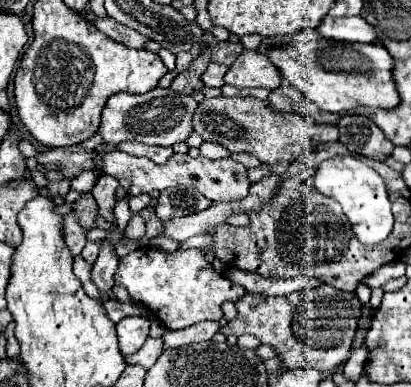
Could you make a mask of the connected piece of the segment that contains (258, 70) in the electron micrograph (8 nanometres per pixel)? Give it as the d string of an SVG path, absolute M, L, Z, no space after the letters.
M244 50L238 60L224 74L224 82L236 88L268 88L274 90L282 84L276 66L254 50Z

